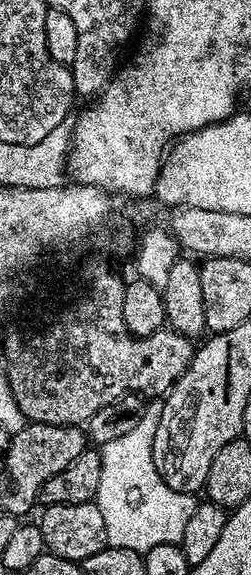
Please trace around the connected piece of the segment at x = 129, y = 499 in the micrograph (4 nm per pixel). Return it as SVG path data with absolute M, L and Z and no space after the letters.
M160 401L149 403L152 404L144 412L139 413L131 431L99 448L102 477L98 481L94 500L97 509L102 513L102 521L106 521L108 546L134 549L141 553L154 549L154 545L179 544L182 533L186 533L186 524L190 522L190 517L194 517L194 509L198 502L195 494L183 495L180 491L170 489L166 485L166 481L162 481L162 477L154 465L154 453L152 452L154 433L158 429L158 421L162 417L164 405Z

